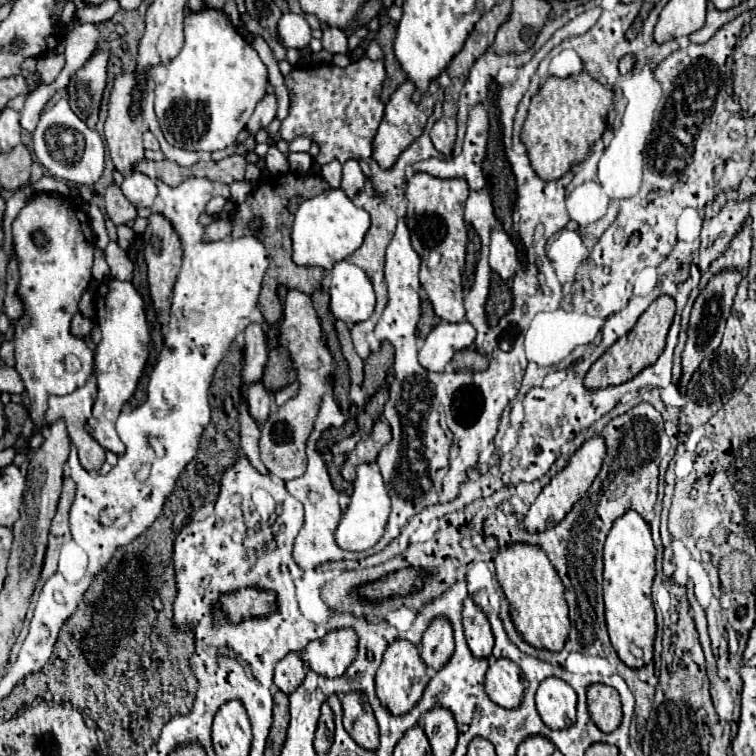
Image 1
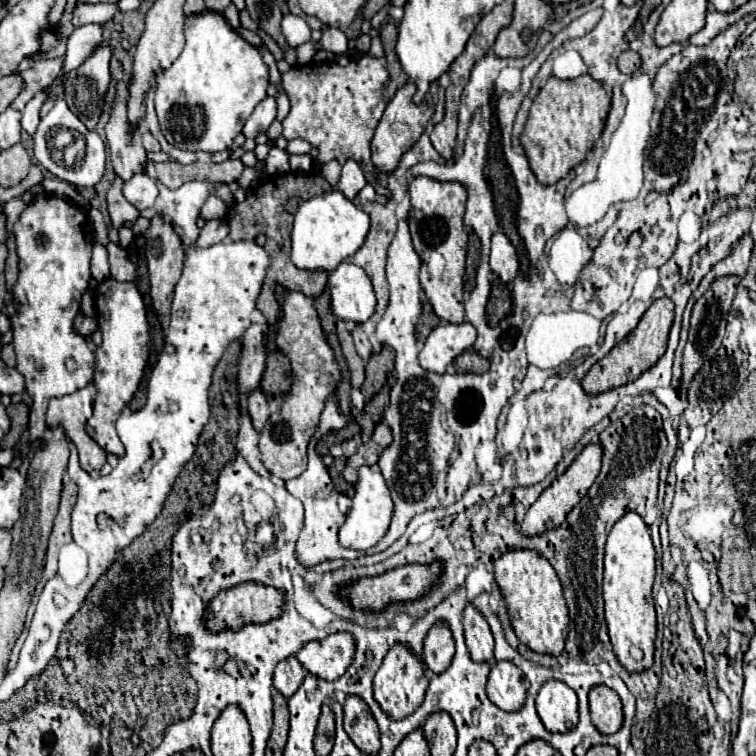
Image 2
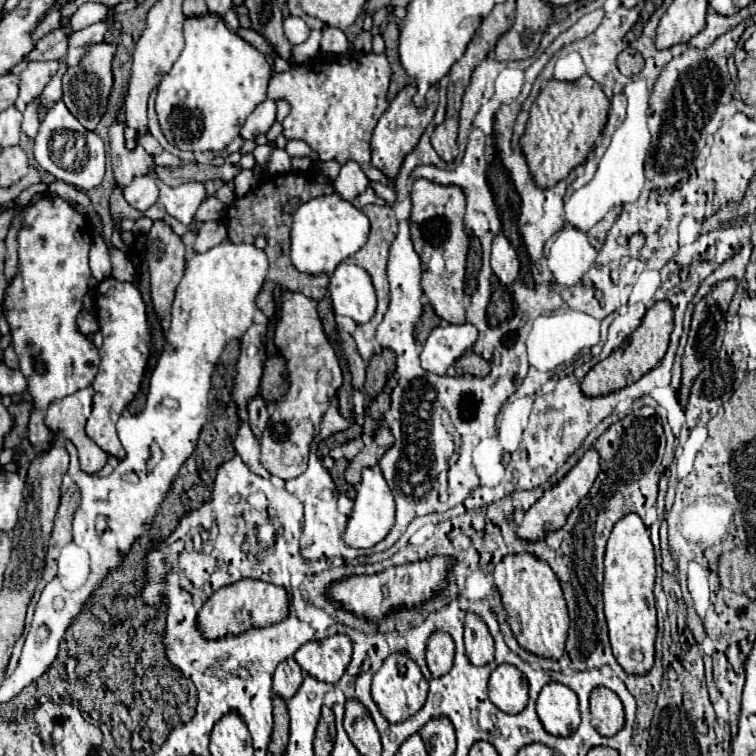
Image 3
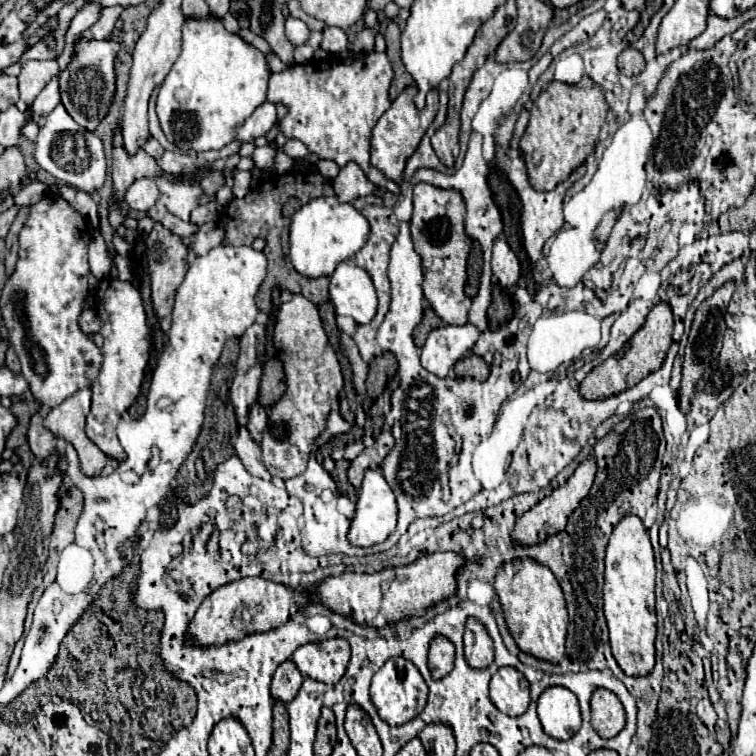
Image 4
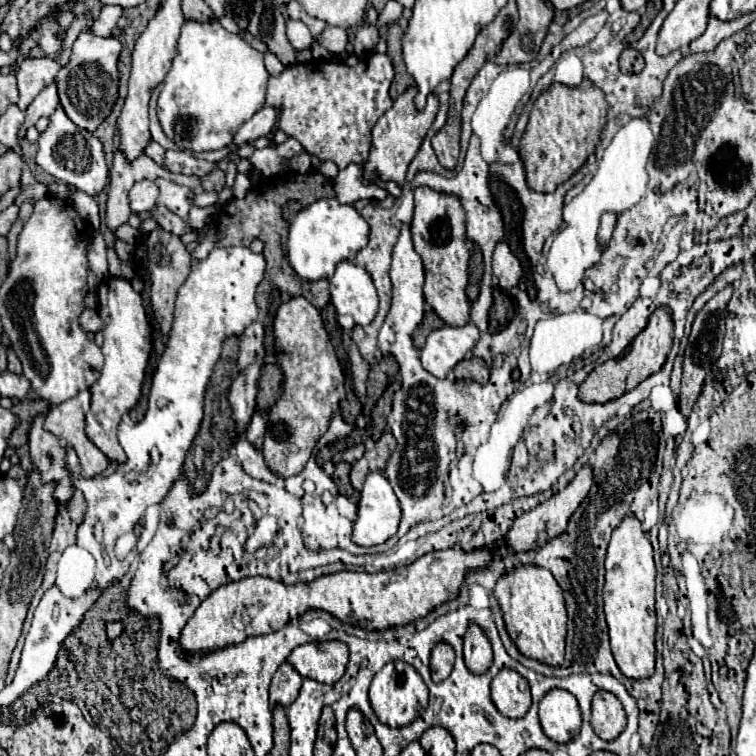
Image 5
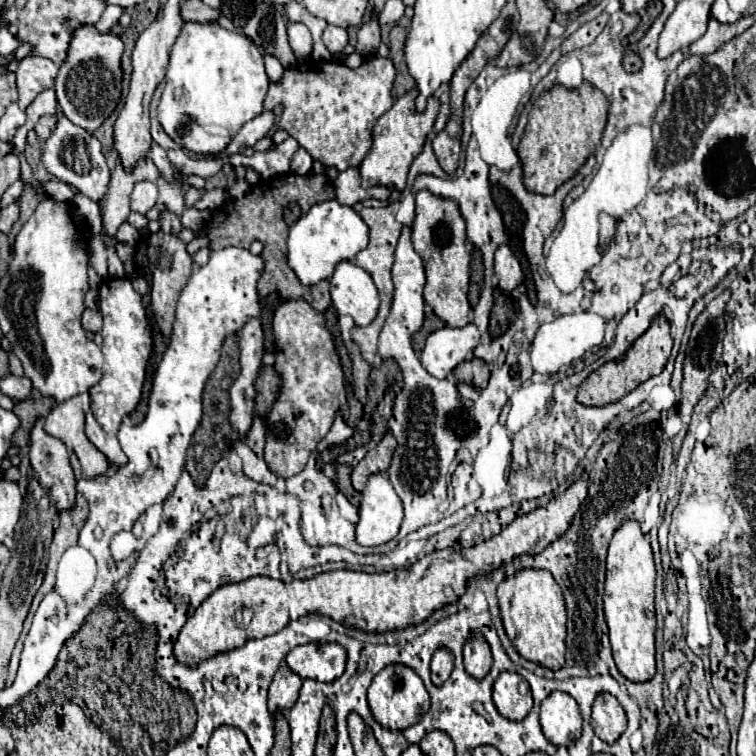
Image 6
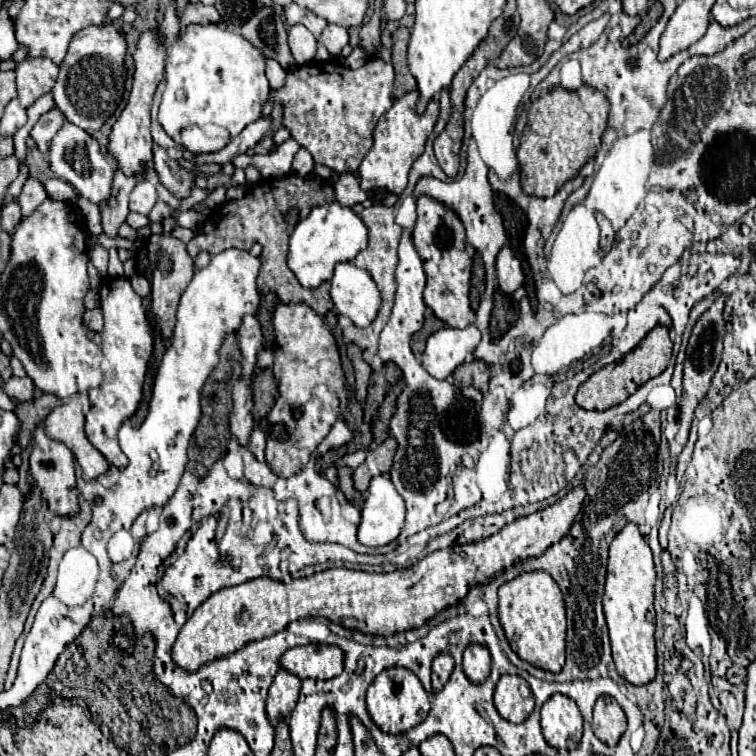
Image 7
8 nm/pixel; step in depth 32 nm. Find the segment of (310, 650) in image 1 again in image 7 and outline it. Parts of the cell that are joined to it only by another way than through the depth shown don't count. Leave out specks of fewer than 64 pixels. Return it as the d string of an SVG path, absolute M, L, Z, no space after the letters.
M328 644L296 646L282 654L280 666L300 680L328 680L342 672L342 650Z

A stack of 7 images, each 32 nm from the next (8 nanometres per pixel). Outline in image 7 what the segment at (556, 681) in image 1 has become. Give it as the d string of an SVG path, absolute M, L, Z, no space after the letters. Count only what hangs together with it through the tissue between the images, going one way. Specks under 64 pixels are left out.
M554 694L542 706L542 734L556 750L570 750L582 738L582 714L578 706L562 694Z

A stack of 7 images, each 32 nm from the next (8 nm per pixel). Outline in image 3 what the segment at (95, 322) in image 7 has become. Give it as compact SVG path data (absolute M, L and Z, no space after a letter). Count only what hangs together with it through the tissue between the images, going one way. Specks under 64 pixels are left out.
M82 310L82 314L78 316L78 330L88 336L88 334L98 332L100 330L100 324L98 324L98 320L96 320L96 316L92 312Z

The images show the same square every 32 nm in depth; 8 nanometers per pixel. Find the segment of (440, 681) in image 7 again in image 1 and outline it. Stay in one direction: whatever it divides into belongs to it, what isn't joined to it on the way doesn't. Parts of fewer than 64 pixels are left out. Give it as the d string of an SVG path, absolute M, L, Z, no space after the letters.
M436 618L422 636L420 656L428 668L438 672L448 664L452 654L454 654L452 626L446 618Z

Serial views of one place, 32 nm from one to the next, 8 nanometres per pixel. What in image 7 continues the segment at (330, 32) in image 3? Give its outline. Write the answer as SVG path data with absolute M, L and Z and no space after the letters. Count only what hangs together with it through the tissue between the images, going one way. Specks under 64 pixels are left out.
M328 24L320 36L320 42L332 56L338 56L340 50L348 44L348 30L338 24Z

